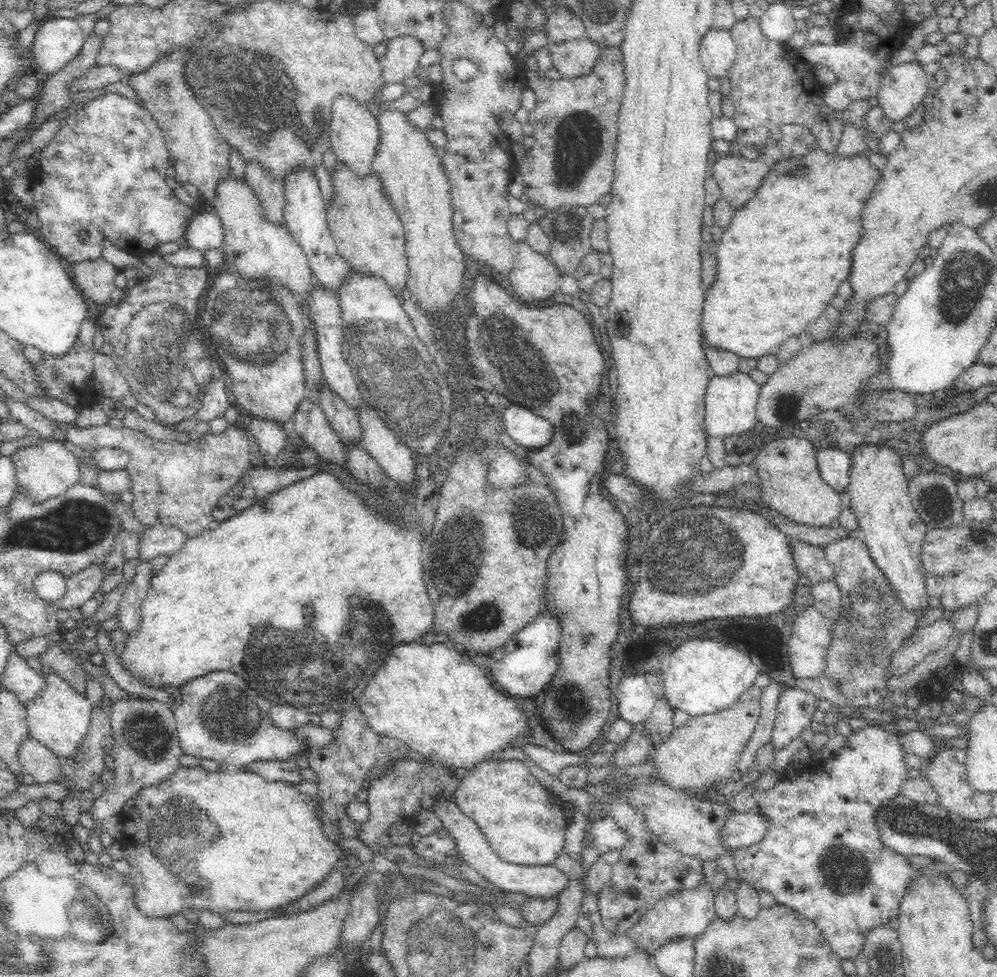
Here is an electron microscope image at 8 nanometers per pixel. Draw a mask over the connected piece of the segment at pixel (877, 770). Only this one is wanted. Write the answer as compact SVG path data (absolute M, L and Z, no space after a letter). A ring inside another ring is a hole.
M867 725L858 731L853 730L852 734L848 736L847 745L841 750L836 751L830 758L822 758L818 761L811 760L809 764L796 766L795 769L790 769L787 773L780 775L779 780L776 781L774 786L760 792L756 796L756 799L760 813L764 815L764 834L754 844L733 850L734 867L737 874L744 880L749 880L756 890L770 892L774 896L776 903L790 906L806 918L813 920L815 925L820 929L822 937L840 959L851 960L854 956L862 953L872 930L887 926L892 918L898 918L903 898L910 893L917 893L917 891L912 890L917 890L919 887L917 884L920 881L928 881L928 883L932 883L933 885L944 879L944 867L918 868L918 866L910 864L909 855L898 852L883 841L879 825L880 812L893 798L904 795L904 783L910 780L910 774L908 774L909 767L906 765L906 760L904 760L905 753L906 751L902 748L899 736L892 735L890 731L884 728L884 725Z

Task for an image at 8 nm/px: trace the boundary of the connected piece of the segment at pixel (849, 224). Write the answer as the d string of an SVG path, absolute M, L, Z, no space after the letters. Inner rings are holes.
M814 140L814 146L806 148L802 154L792 154L782 156L774 160L774 164L768 164L768 172L764 174L762 182L756 188L756 194L739 209L735 210L732 222L723 231L723 236L719 240L718 256L718 274L717 281L711 289L705 291L705 307L702 315L703 336L707 344L713 344L726 350L731 350L741 357L758 357L764 355L776 355L781 344L784 344L791 336L801 336L808 322L816 320L827 306L832 306L832 300L838 296L838 288L844 280L849 280L854 264L854 250L864 236L864 223L862 220L862 211L866 206L870 195L873 193L876 183L881 180L883 171L876 168L870 162L870 152L856 152L850 156L844 156L844 152L826 150L819 146Z

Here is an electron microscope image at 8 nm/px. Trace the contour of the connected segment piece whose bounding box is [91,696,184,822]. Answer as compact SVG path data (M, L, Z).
M128 696L114 700L108 715L113 737L110 754L114 760L114 770L110 782L105 784L101 796L95 798L91 807L91 817L101 822L111 815L119 816L124 802L139 790L166 782L182 766L180 758L184 756L177 722L170 707L154 699Z

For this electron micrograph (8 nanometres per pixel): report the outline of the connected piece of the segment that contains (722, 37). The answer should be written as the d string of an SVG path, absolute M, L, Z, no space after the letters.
M712 27L700 44L700 63L708 78L729 78L737 60L731 31Z

